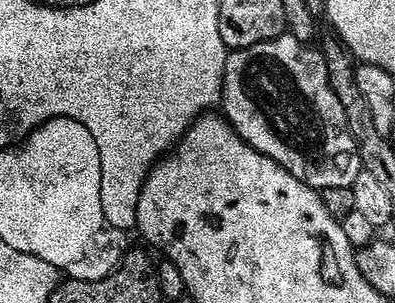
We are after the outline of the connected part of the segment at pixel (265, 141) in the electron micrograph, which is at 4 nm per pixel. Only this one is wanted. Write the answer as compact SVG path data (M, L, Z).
M289 33L260 45L231 50L227 54L222 74L220 111L231 129L245 143L252 145L252 149L272 157L272 161L288 169L292 177L304 181L309 187L351 188L356 175L363 169L356 141L349 132L344 108L329 83L324 55L317 46L314 48L310 43L302 43Z

